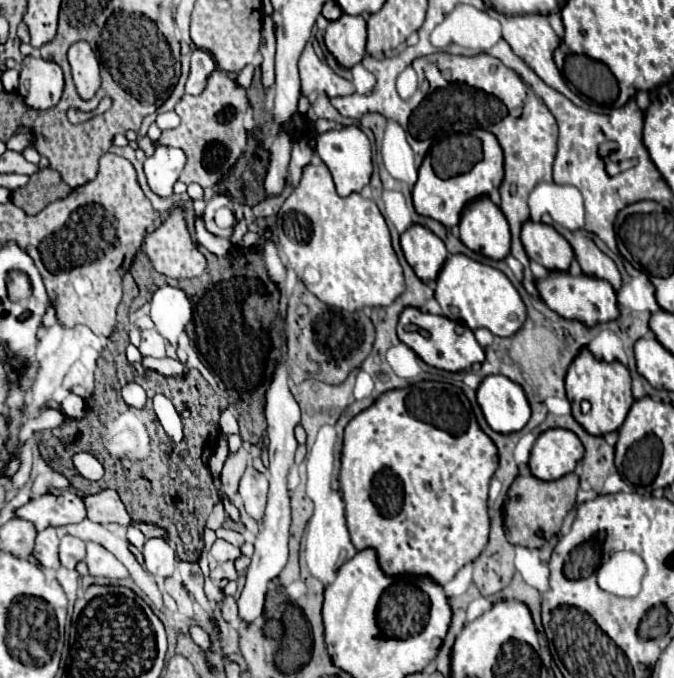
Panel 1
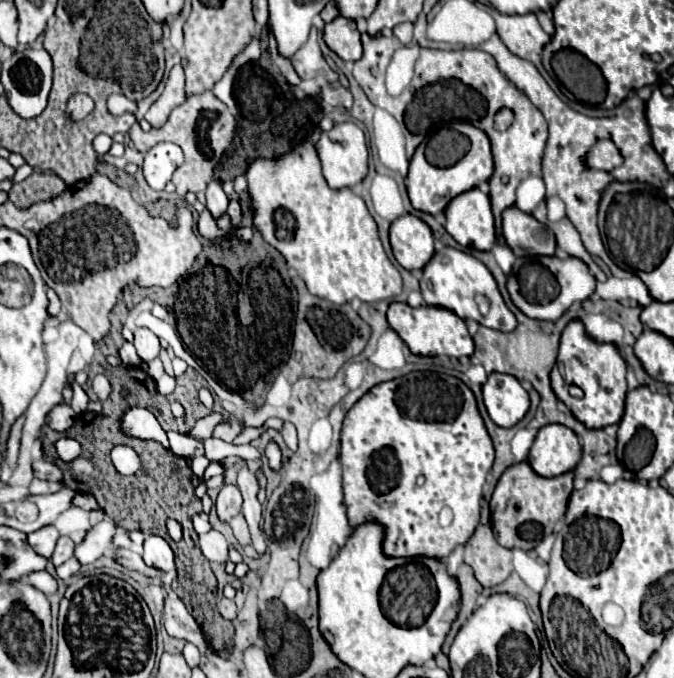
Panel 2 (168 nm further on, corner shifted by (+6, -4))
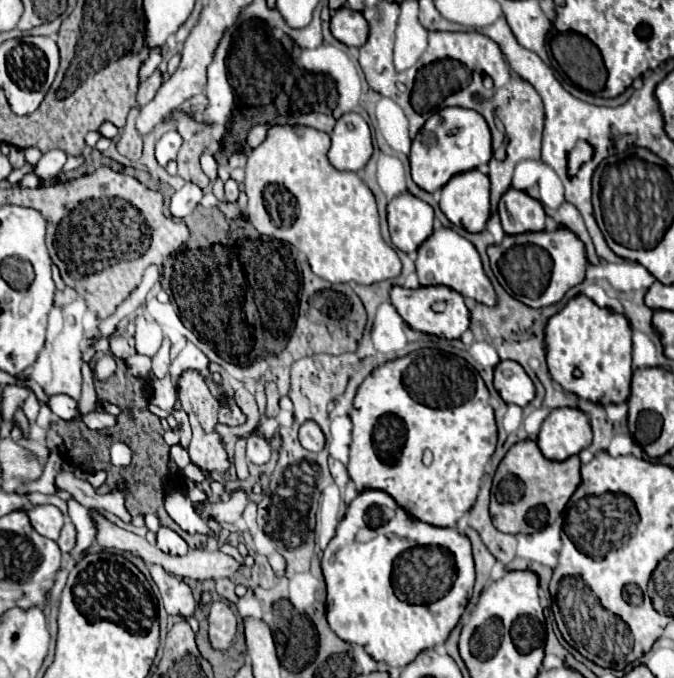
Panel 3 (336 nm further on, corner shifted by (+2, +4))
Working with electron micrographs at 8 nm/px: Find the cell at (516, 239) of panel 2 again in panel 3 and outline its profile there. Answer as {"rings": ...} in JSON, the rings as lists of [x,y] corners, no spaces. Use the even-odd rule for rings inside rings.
{"rings":[[[509,187],[509,191],[501,195],[497,211],[501,217],[501,225],[509,235],[545,229],[543,205],[533,197],[529,197],[525,191]]]}

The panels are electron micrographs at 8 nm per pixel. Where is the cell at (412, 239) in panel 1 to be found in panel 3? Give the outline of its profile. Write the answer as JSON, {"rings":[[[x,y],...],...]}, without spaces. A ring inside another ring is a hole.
{"rings":[[[405,191],[389,201],[387,223],[393,245],[411,253],[433,233],[433,207]]]}

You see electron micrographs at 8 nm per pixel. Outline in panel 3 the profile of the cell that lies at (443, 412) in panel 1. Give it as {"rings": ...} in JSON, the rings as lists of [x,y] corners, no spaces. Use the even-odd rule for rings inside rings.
{"rings":[[[423,347],[375,367],[357,389],[351,419],[353,441],[347,472],[357,491],[381,489],[407,513],[437,527],[455,527],[459,517],[471,509],[485,465],[496,449],[497,426],[489,405],[489,391],[481,375],[463,357]],[[425,451],[433,453],[431,465],[423,463]]]}

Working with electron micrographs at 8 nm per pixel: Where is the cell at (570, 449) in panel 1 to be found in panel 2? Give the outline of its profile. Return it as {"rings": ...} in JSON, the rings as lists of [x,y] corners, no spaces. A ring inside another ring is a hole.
{"rings":[[[545,425],[539,429],[529,451],[529,465],[541,477],[557,477],[571,469],[581,459],[577,435],[565,425]]]}

